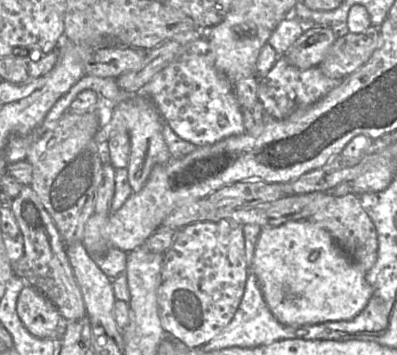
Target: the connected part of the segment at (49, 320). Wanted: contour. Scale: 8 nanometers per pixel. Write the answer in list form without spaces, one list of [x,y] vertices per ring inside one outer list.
[[[30,285],[21,290],[16,311],[26,329],[37,338],[54,337],[65,327],[56,306]]]

